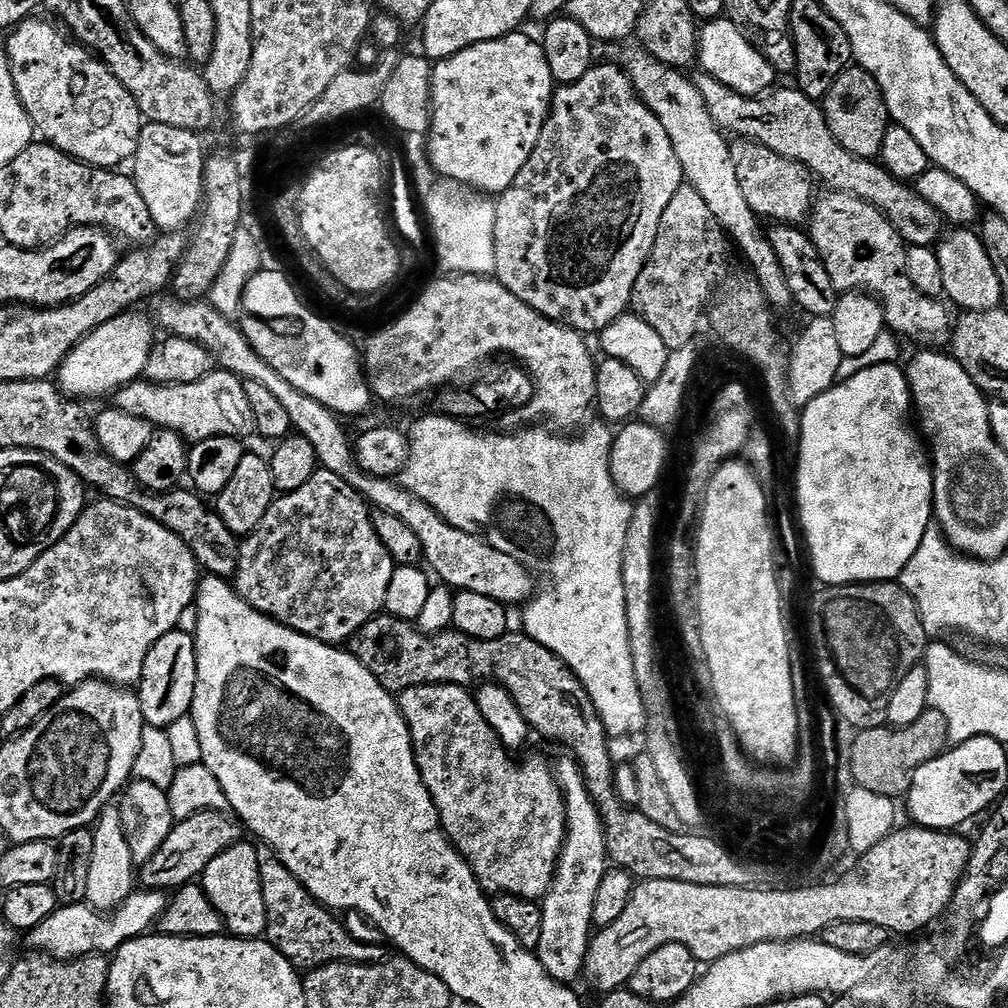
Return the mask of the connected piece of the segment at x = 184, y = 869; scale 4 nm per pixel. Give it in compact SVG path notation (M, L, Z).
M207 810L177 821L160 848L139 867L139 885L147 891L166 892L195 881L216 855L241 841L241 825L229 818L225 813Z

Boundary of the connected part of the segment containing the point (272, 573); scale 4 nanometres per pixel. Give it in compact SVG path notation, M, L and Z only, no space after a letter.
M320 468L314 472L304 486L299 486L298 490L284 495L277 495L270 506L270 510L266 510L266 518L262 518L262 522L258 522L258 526L250 535L243 537L242 543L236 552L234 587L237 595L247 602L251 608L261 612L263 616L277 620L279 624L285 624L290 630L294 630L298 634L321 640L323 644L347 645L374 617L381 615L385 611L384 603L386 602L386 594L394 569L386 546L382 546L382 538L378 538L378 534L374 530L372 517L369 505L360 493L354 491L342 478L338 478L338 474Z

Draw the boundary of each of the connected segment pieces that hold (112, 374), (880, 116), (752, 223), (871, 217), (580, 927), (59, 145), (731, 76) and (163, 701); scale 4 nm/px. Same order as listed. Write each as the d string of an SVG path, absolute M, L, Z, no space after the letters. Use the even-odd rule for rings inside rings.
M132 315L115 316L110 322L98 326L68 353L58 369L58 388L65 397L111 397L127 384L143 377L146 358L150 358L154 343L153 325L148 325L140 316Z
M845 68L836 77L834 86L830 86L830 90L824 95L822 107L830 126L830 134L834 134L834 138L838 138L838 142L846 146L850 154L867 160L876 160L879 157L882 138L886 138L886 130L890 126L890 117L878 82L865 68Z
M637 51L637 56L632 56L626 63L626 71L632 84L636 88L636 95L644 101L645 106L649 108L655 116L662 122L662 124L676 124L676 132L672 132L670 142L674 142L674 154L678 154L678 162L682 162L682 170L684 171L684 178L687 183L692 185L694 190L698 190L698 194L702 194L702 202L706 202L706 206L710 206L710 214L720 225L721 229L730 237L734 243L740 247L740 252L745 256L747 267L756 264L755 270L751 271L754 277L757 272L760 275L755 279L760 282L764 280L765 296L769 303L776 300L772 306L776 310L784 310L788 307L793 307L794 301L790 286L787 285L787 276L784 273L780 260L768 241L764 244L767 236L760 240L760 236L756 236L756 229L762 226L762 221L759 216L754 214L754 210L744 208L744 201L746 197L742 194L742 186L738 182L738 174L732 176L732 169L736 167L736 163L732 161L733 149L728 148L725 133L721 132L720 128L712 121L712 115L708 112L708 108L704 105L702 94L697 90L695 83L691 79L687 80L687 75L681 74L677 69L668 67L667 64L660 63L655 60L653 56L648 55L647 52Z
M834 191L824 195L828 196L815 201L810 237L837 292L867 294L878 300L887 331L920 344L916 346L940 346L943 340L945 343L953 333L953 309L943 299L922 295L910 282L910 274L906 274L908 248L890 226L888 217L857 196Z
M566 755L557 762L556 768L554 764L556 785L564 802L564 844L556 859L552 885L542 897L542 938L534 951L553 979L572 982L568 980L579 977L584 967L590 933L594 928L592 911L595 895L598 894L609 857L603 819L591 800L583 771L571 755Z
M25 18L7 33L8 62L16 93L32 119L32 127L47 143L84 164L109 170L119 169L133 159L138 150L142 117L134 98L99 56L73 42L59 27L37 18Z
M727 18L707 21L698 32L698 64L707 75L713 76L722 86L726 86L732 92L743 96L763 96L773 87L772 84L778 80L778 73L770 66L770 62L749 40L744 37L742 30L734 26L734 22Z
M173 630L166 633L146 654L138 695L145 725L168 729L178 718L192 711L196 685L196 641L193 633Z

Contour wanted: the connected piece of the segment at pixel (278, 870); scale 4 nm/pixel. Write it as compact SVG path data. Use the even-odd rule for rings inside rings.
M267 846L257 847L258 866L260 867L261 894L265 899L266 906L266 939L273 944L297 970L311 970L324 968L327 964L347 962L349 964L375 964L385 959L386 953L376 944L363 944L355 940L338 921L333 913L325 908L319 900L314 899L312 894L290 874L290 870L276 857L276 853Z

